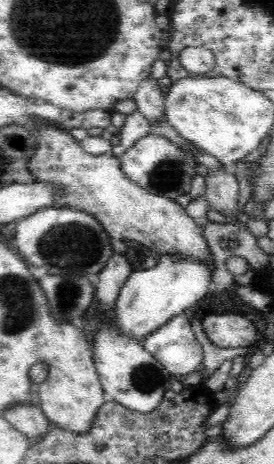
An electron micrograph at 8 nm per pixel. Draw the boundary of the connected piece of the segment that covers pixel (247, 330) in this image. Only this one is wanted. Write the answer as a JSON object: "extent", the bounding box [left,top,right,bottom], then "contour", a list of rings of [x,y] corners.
{"extent":[202,314,258,348],"contour":[[[240,314],[206,315],[202,328],[218,348],[240,348],[256,344],[258,331],[248,317]]]}

